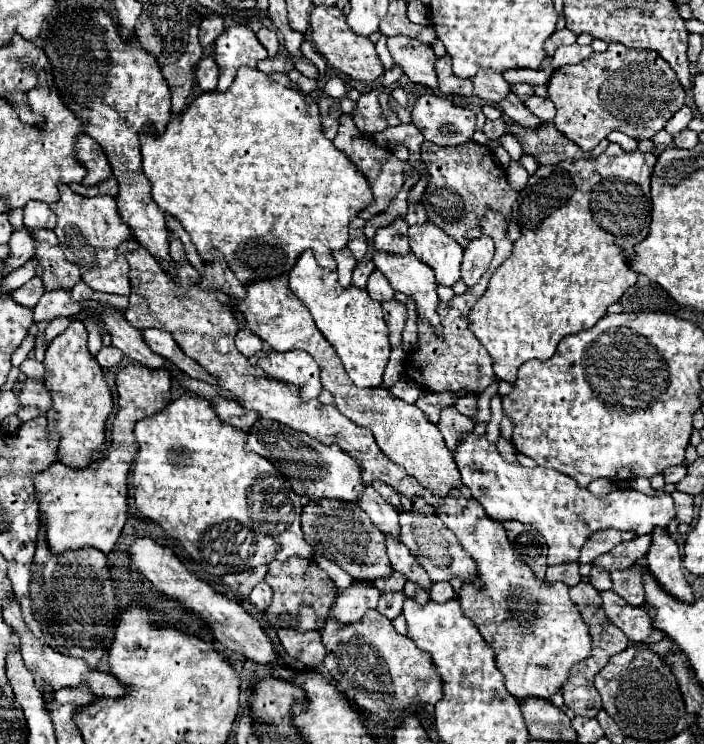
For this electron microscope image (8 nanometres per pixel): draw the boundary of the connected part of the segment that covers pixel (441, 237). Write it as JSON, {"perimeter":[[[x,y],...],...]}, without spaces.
{"perimeter":[[[421,224],[409,228],[409,244],[413,254],[433,268],[437,284],[453,286],[461,278],[463,248],[437,226]]]}

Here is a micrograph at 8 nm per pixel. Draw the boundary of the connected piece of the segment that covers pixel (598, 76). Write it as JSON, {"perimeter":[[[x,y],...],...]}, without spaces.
{"perimeter":[[[609,44],[603,54],[593,52],[573,66],[557,68],[547,88],[549,100],[557,108],[555,128],[579,144],[583,152],[593,152],[613,130],[621,130],[635,140],[653,138],[685,104],[685,90],[679,86],[671,66],[657,52],[623,44]]]}

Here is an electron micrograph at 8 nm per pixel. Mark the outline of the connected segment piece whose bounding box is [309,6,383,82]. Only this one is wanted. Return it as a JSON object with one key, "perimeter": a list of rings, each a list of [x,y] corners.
{"perimeter":[[[315,6],[311,10],[309,28],[311,28],[311,42],[315,50],[327,60],[327,64],[341,70],[345,76],[359,82],[373,82],[383,74],[383,64],[375,52],[375,44],[369,38],[363,38],[349,28],[345,22],[345,14],[337,6],[333,8]]]}

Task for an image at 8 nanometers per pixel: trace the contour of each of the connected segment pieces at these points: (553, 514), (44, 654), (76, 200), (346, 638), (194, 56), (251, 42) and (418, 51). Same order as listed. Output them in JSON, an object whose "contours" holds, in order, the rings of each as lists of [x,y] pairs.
{"contours":[[[[463,434],[463,440],[459,440],[457,448],[453,450],[453,458],[457,462],[457,468],[461,472],[463,484],[471,490],[473,498],[485,508],[487,516],[499,522],[505,520],[519,520],[525,524],[535,526],[541,536],[547,540],[547,564],[563,564],[579,558],[579,550],[583,542],[587,540],[589,534],[597,530],[607,530],[607,528],[617,528],[617,530],[629,530],[635,532],[637,536],[649,534],[655,526],[667,528],[667,524],[675,518],[675,502],[671,494],[659,494],[659,496],[645,496],[637,490],[615,490],[605,496],[593,496],[587,488],[579,488],[577,482],[561,472],[555,472],[553,468],[525,468],[519,462],[505,462],[503,456],[497,452],[497,446],[487,440],[487,434]]],[[[17,602],[3,604],[3,618],[11,624],[11,628],[15,628],[15,632],[19,632],[19,636],[21,636],[21,646],[23,646],[23,652],[21,652],[21,654],[23,654],[23,662],[25,662],[25,666],[29,668],[29,672],[33,674],[33,678],[35,678],[35,686],[37,686],[43,694],[47,694],[51,688],[53,688],[53,690],[59,690],[59,688],[65,688],[65,686],[67,686],[67,688],[77,688],[77,686],[81,686],[81,684],[87,684],[89,690],[91,690],[95,696],[113,696],[113,698],[115,698],[115,696],[123,696],[123,694],[125,694],[125,690],[119,686],[119,682],[117,682],[113,676],[109,676],[109,674],[105,674],[105,672],[99,672],[97,668],[89,668],[83,658],[65,656],[65,654],[59,654],[59,652],[51,650],[49,646],[41,644],[41,642],[33,636],[33,632],[29,630],[29,626],[25,624],[21,606],[19,606]]],[[[59,186],[61,200],[51,204],[51,210],[57,214],[55,234],[63,246],[63,254],[81,270],[83,282],[93,282],[97,292],[109,292],[119,296],[131,294],[129,284],[129,262],[117,248],[129,240],[129,226],[119,218],[117,204],[113,196],[95,196],[85,198],[75,194],[69,186]]],[[[369,610],[363,622],[355,626],[335,626],[335,622],[327,622],[321,636],[327,650],[323,664],[339,688],[357,706],[379,718],[389,718],[395,710],[403,710],[409,704],[435,704],[443,698],[443,680],[437,674],[431,654],[417,648],[409,636],[399,634],[391,620],[377,610]]],[[[195,22],[195,26],[191,26],[191,30],[189,30],[187,52],[181,56],[181,60],[161,68],[165,80],[171,88],[171,94],[173,94],[173,112],[183,112],[183,108],[187,104],[187,96],[191,94],[191,88],[193,88],[195,68],[203,56],[203,48],[197,40],[197,28],[199,28],[199,22]]],[[[231,26],[215,40],[215,62],[219,66],[219,92],[225,92],[239,70],[239,66],[255,68],[259,60],[267,58],[261,42],[249,26]]],[[[393,36],[387,38],[387,48],[395,64],[399,64],[405,70],[411,82],[427,88],[437,88],[437,56],[431,46],[421,44],[419,40],[411,40],[407,36]]]]}

